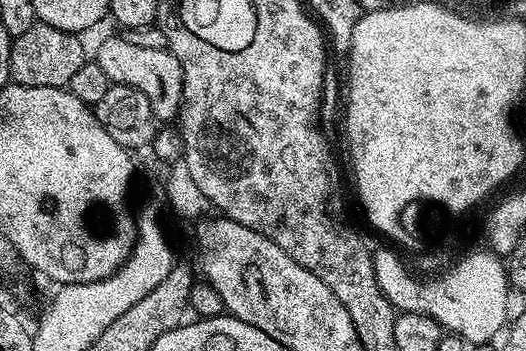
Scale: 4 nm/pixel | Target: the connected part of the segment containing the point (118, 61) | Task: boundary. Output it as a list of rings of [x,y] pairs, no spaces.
[[[120,34],[112,35],[97,45],[94,62],[102,68],[102,73],[106,73],[109,84],[130,85],[130,89],[143,93],[146,101],[150,101],[150,109],[154,109],[157,120],[175,120],[184,101],[184,63],[172,54],[171,50],[145,49],[142,45],[134,45],[134,41]]]

